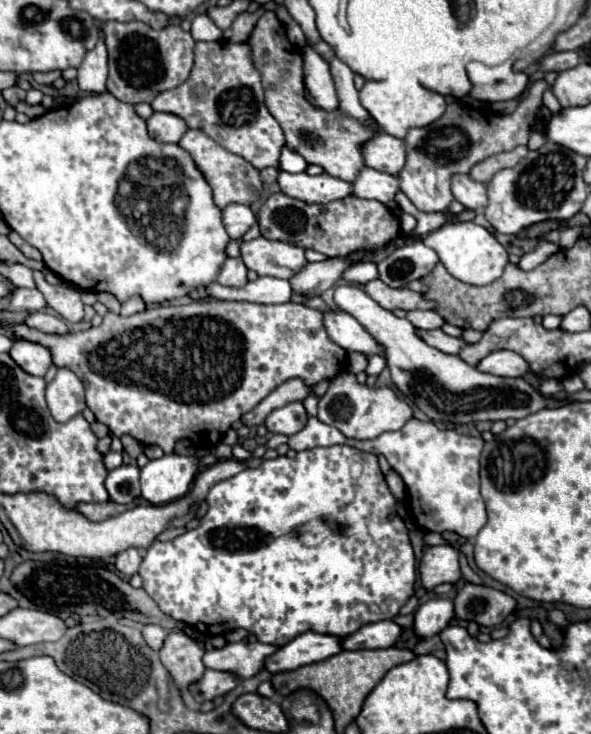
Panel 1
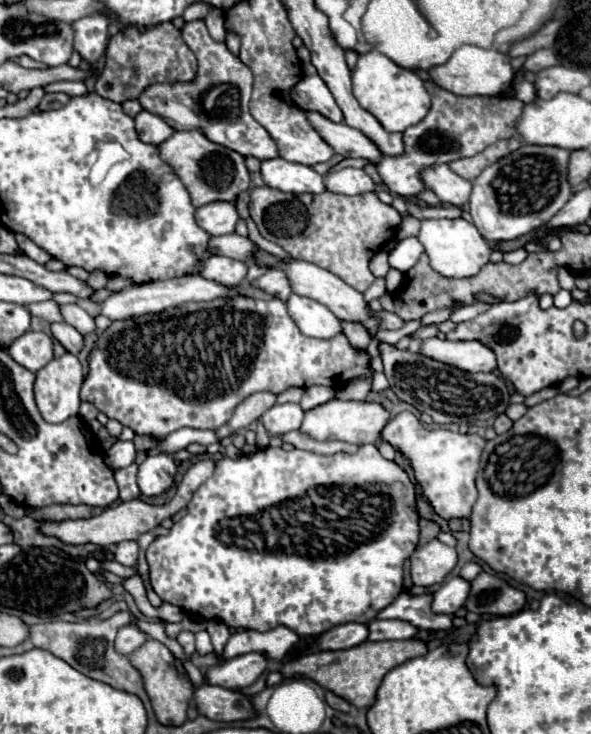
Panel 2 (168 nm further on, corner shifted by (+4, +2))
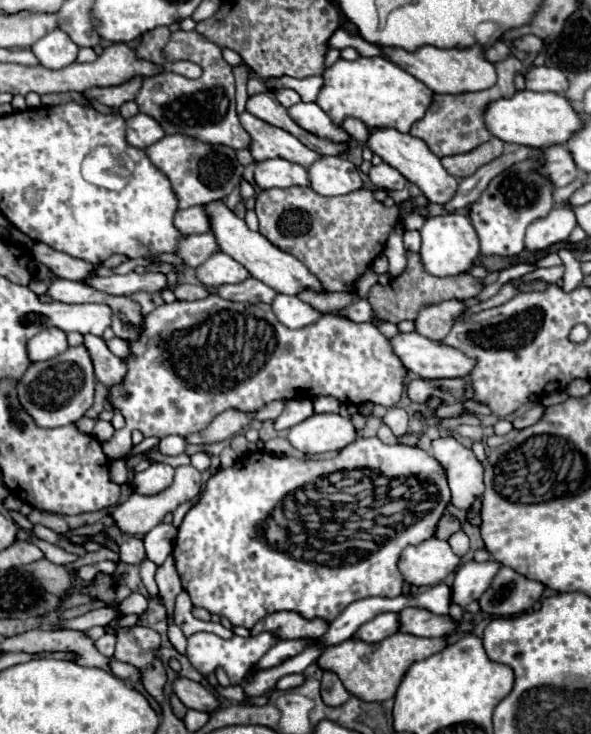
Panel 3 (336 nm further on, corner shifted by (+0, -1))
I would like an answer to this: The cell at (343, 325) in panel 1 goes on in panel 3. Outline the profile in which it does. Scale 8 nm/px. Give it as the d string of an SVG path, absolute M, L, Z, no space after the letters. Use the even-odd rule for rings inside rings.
M276 295L270 307L276 313L278 321L290 329L306 327L322 317L310 303L304 303L294 295Z

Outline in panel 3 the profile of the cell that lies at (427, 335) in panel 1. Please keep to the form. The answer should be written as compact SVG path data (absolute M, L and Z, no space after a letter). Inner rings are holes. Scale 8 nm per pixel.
M358 299L354 301L350 307L346 307L342 311L342 315L346 315L348 319L360 323L360 321L368 321L368 323L378 323L378 319L374 319L374 311L372 307L366 303L366 299Z

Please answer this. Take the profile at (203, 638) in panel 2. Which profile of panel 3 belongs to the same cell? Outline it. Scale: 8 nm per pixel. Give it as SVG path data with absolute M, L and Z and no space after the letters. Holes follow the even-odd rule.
M264 631L260 635L250 635L250 637L240 637L240 635L234 635L230 639L222 639L214 633L194 633L190 639L188 639L188 645L186 645L186 657L190 659L192 667L202 673L202 675L208 675L208 673L214 673L218 667L222 667L230 679L232 685L240 685L246 681L246 677L250 675L250 671L256 667L256 661L262 659L262 655L274 647L280 639L276 637L276 633L272 631Z

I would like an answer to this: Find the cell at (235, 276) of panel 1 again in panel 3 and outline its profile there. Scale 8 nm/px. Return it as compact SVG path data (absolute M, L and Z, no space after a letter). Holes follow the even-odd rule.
M216 251L214 255L210 255L194 271L196 271L196 279L206 287L212 287L212 285L218 287L218 285L226 285L226 283L242 283L244 279L250 277L250 273L244 265L240 265L238 261L234 261L230 255L226 255L222 251Z

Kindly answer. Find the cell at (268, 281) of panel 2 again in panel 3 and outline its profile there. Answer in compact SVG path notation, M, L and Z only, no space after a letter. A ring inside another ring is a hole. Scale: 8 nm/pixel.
M248 277L242 283L236 285L220 285L216 287L216 293L222 299L230 299L230 301L240 301L240 303L270 303L270 299L274 299L276 291L266 287L266 283Z

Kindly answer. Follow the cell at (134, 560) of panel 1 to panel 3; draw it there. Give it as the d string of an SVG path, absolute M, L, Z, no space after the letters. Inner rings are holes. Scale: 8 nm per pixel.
M128 537L120 545L120 561L124 563L142 563L146 559L144 541L140 537Z

